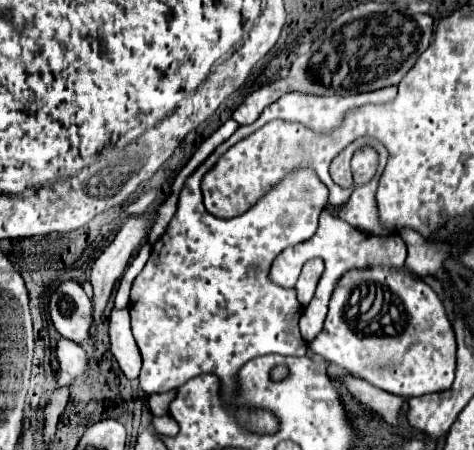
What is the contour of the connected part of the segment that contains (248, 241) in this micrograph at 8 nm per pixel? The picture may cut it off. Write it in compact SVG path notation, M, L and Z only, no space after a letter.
M394 85L368 93L352 93L348 97L320 97L302 91L286 93L266 107L254 123L238 127L238 131L218 145L186 179L176 213L164 235L156 245L152 245L150 259L134 279L130 291L132 333L144 361L140 387L147 395L166 393L184 385L192 377L216 373L228 393L228 401L234 401L238 371L250 359L268 353L296 357L308 353L308 343L302 341L298 331L302 307L296 299L296 291L282 289L268 281L268 269L278 253L286 247L308 241L316 233L318 215L328 203L326 185L312 171L302 169L288 175L244 215L218 219L210 215L202 203L200 181L204 173L232 145L272 119L300 121L314 131L326 133L340 125L348 109L366 103L386 103L394 97Z

